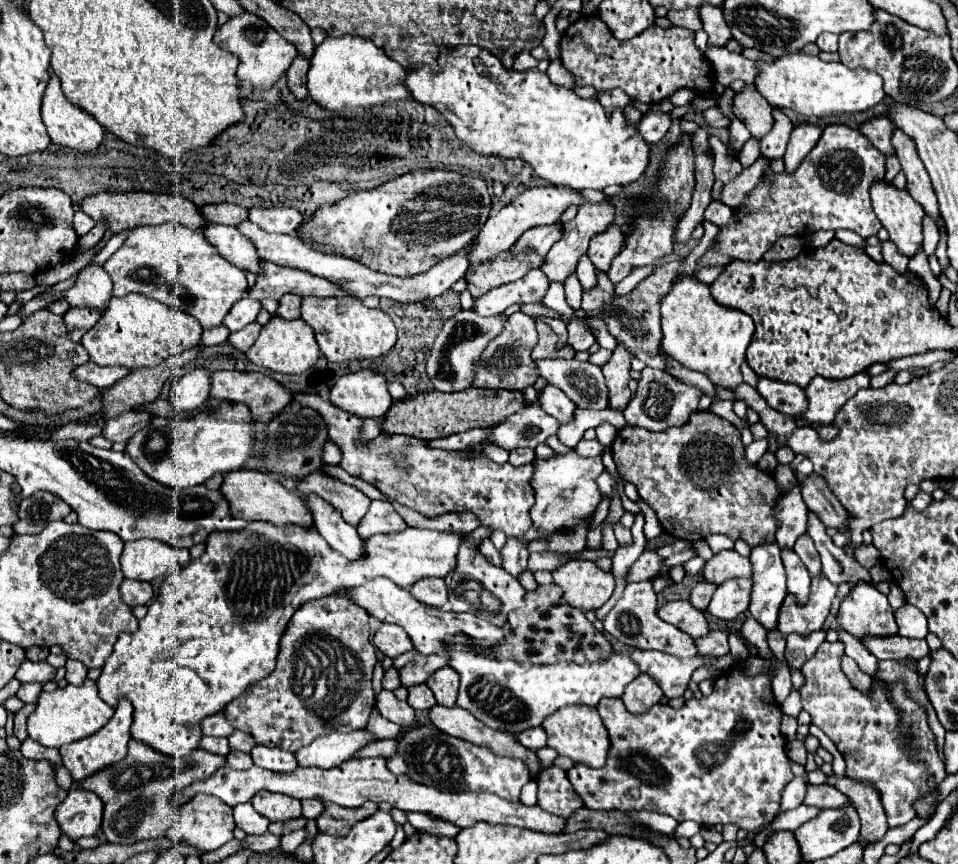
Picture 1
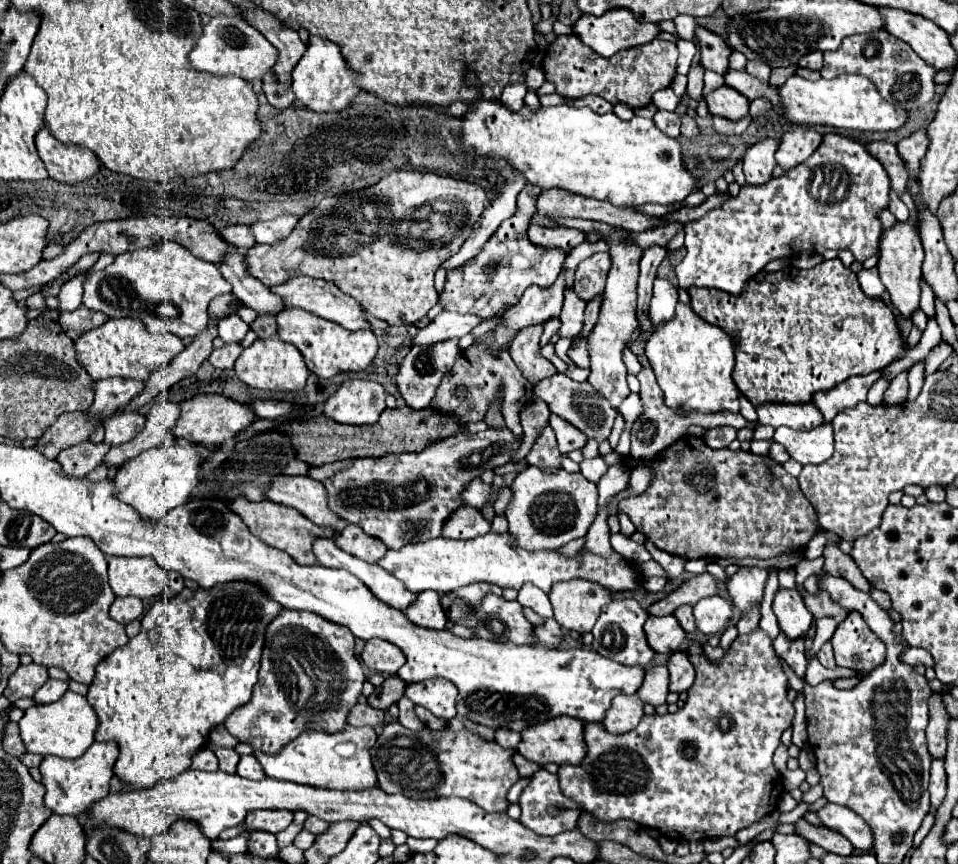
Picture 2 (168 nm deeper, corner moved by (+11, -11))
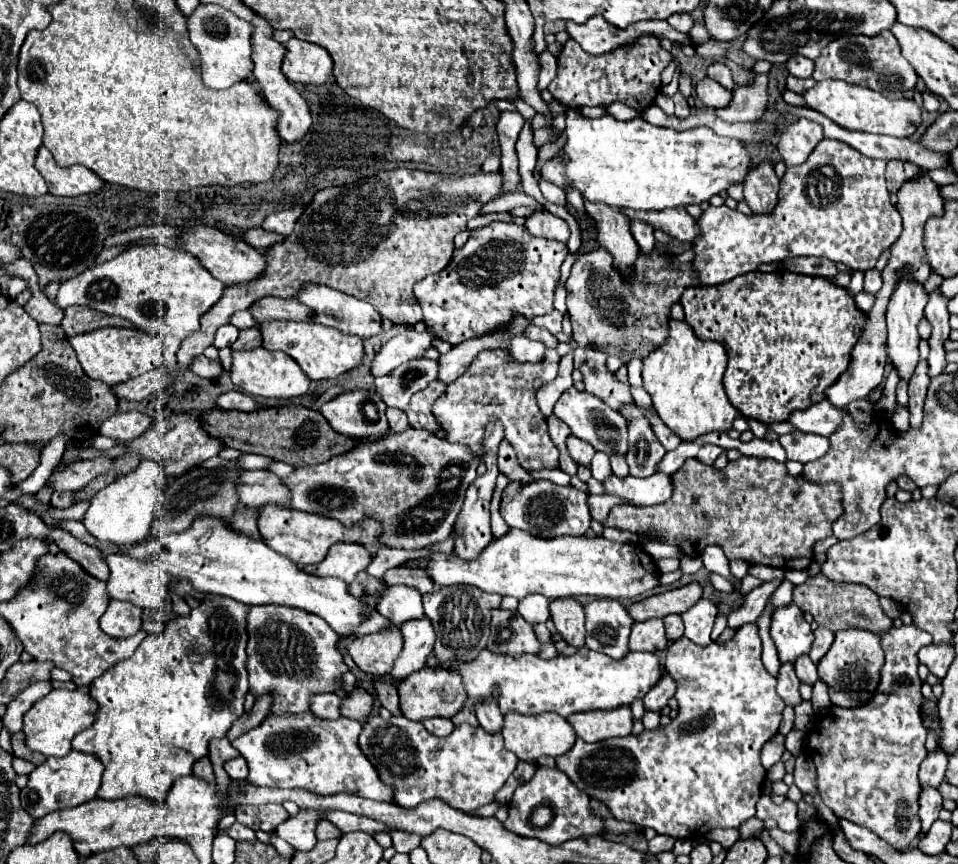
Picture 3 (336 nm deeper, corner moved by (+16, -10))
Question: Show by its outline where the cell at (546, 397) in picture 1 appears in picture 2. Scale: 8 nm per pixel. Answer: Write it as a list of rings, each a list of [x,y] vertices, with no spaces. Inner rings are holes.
[[[551,415],[549,425],[553,427],[553,431],[557,435],[557,443],[559,443],[561,453],[569,453],[569,451],[585,447],[585,443],[587,443],[585,435],[581,435],[581,431],[577,431],[573,425],[565,423],[565,419],[561,419],[557,415]]]

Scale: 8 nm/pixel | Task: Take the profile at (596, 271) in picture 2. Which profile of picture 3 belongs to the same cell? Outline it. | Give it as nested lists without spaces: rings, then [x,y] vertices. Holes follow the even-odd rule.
[[[596,248],[580,254],[566,280],[568,290],[568,314],[572,322],[572,338],[580,344],[596,344],[608,354],[614,352],[640,352],[644,358],[650,350],[660,346],[668,336],[670,306],[680,300],[684,288],[698,286],[696,274],[690,264],[672,268],[668,254],[654,250],[652,256],[642,256],[634,264],[634,286],[628,288],[620,280],[620,274],[612,268],[612,256]]]

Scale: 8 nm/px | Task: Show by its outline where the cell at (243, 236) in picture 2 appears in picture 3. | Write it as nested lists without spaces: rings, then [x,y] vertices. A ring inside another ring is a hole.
[[[250,228],[246,234],[244,234],[244,242],[248,242],[250,246],[254,246],[256,250],[266,250],[270,248],[272,244],[280,242],[284,236],[276,234],[276,232],[266,232],[262,228]]]

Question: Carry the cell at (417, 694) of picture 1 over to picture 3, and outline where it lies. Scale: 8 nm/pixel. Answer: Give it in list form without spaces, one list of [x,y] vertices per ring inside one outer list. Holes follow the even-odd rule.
[[[426,718],[422,724],[434,736],[448,736],[454,730],[454,724],[446,718]]]

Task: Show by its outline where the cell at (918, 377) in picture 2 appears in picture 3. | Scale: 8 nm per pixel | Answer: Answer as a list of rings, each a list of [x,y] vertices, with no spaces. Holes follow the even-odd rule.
[[[898,406],[898,408],[894,410],[894,416],[892,416],[892,422],[894,422],[894,426],[896,426],[898,430],[908,430],[908,428],[910,428],[908,420],[910,420],[908,406]]]

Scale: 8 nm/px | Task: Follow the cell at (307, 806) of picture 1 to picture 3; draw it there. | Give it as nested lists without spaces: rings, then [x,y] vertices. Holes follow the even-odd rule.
[[[320,820],[320,822],[316,824],[316,838],[318,838],[318,840],[338,838],[338,836],[342,836],[342,834],[340,834],[340,830],[338,830],[332,822],[328,822],[328,820]]]

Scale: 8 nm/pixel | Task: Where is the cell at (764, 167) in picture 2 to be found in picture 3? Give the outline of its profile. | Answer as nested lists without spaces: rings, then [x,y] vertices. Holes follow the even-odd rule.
[[[762,160],[758,166],[754,166],[742,182],[748,206],[758,214],[770,212],[778,200],[778,182],[780,180],[774,174],[770,160]]]

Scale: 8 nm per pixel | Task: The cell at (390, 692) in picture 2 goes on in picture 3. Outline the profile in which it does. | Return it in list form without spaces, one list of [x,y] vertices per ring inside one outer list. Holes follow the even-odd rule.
[[[356,688],[348,694],[348,698],[342,700],[342,716],[364,722],[370,716],[372,706],[374,706],[374,696],[364,688]]]

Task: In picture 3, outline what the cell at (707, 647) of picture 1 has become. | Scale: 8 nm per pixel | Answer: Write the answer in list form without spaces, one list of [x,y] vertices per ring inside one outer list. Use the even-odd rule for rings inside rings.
[[[664,672],[664,678],[660,678],[660,682],[656,682],[656,686],[644,696],[646,710],[662,710],[674,696],[674,692],[676,692],[676,680],[668,672]]]

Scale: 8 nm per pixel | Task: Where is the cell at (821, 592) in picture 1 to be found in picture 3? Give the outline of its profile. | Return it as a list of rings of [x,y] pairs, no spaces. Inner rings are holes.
[[[780,664],[780,670],[778,670],[776,680],[778,680],[776,690],[778,690],[780,698],[782,698],[786,704],[796,706],[802,698],[800,698],[800,692],[798,692],[800,680],[798,680],[798,676],[796,676],[796,672],[794,672],[794,664]]]

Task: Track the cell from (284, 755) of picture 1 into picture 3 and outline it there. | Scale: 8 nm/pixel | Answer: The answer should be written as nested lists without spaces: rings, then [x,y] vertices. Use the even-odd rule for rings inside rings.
[[[242,756],[228,760],[228,762],[224,764],[224,768],[226,768],[228,776],[234,778],[234,780],[236,780],[236,778],[238,778],[238,780],[244,780],[244,778],[248,776],[248,766],[246,766],[246,762],[244,762]]]

